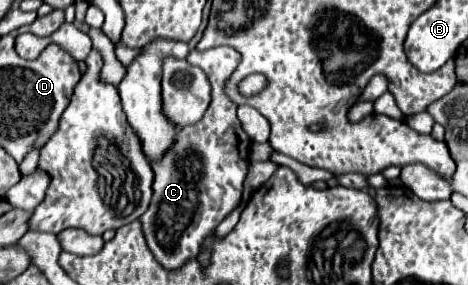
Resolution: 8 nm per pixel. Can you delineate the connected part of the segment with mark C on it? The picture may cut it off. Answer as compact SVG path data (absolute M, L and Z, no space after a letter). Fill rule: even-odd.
M213 47L207 51L193 49L187 61L205 71L213 99L203 119L179 129L175 143L159 161L151 163L155 173L153 197L139 219L147 247L167 269L177 269L187 259L195 257L205 237L215 231L231 209L237 207L249 169L251 139L237 119L237 107L223 93L223 85L241 63L241 55L233 47Z

